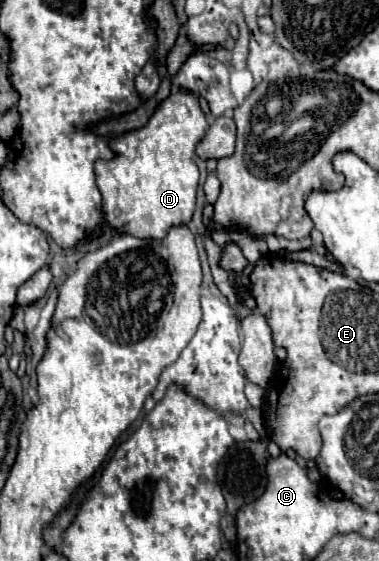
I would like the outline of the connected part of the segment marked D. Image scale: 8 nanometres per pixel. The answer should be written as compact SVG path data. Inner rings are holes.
M177 92L171 94L161 108L155 110L155 114L149 118L149 122L133 132L127 132L111 142L111 148L115 150L113 160L97 160L95 162L95 176L97 186L103 196L103 212L105 220L111 228L115 228L119 234L131 234L137 238L163 238L171 226L187 224L195 212L195 196L197 196L197 184L199 184L199 168L195 164L195 146L205 136L209 124L207 118L193 94Z

